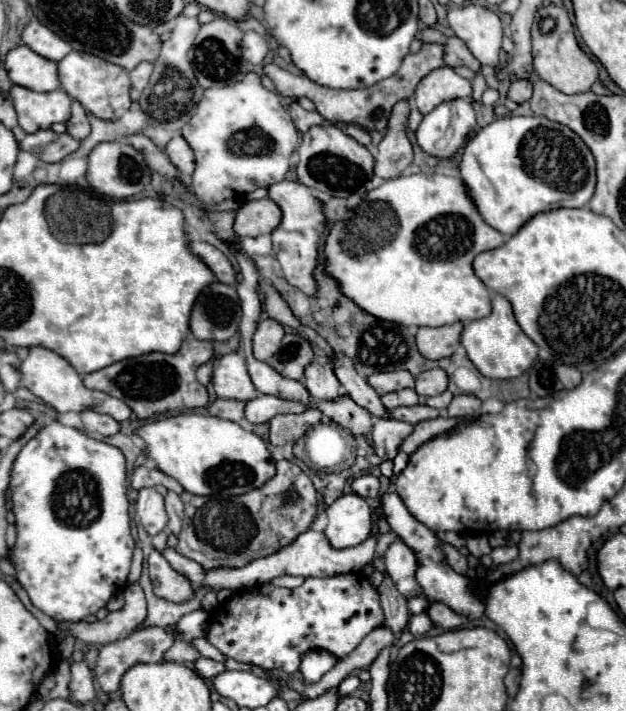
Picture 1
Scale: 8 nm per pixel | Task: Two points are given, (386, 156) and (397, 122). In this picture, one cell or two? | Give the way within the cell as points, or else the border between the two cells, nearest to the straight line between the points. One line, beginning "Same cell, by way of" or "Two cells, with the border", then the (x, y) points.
Same cell, by way of (391, 139)

